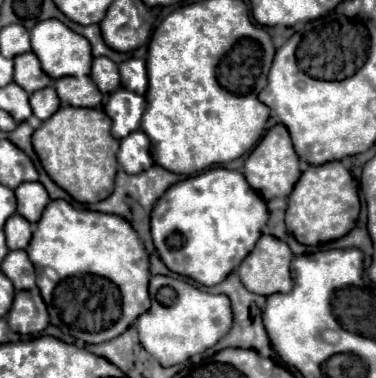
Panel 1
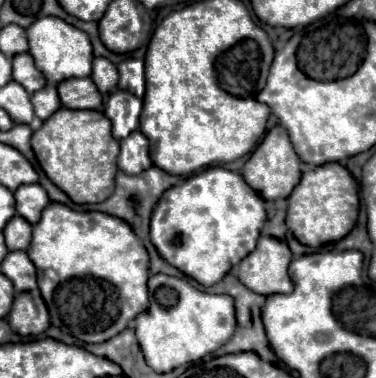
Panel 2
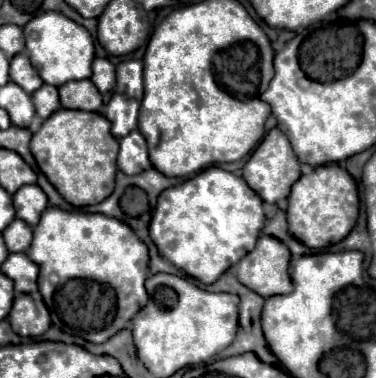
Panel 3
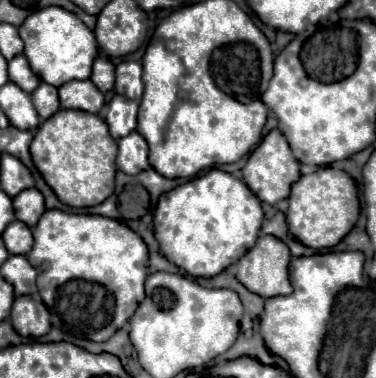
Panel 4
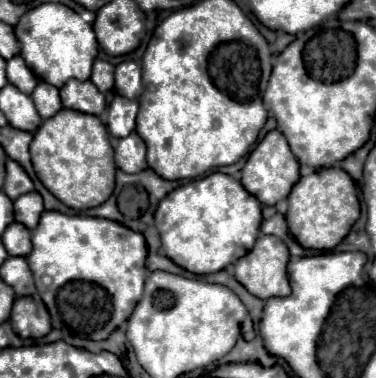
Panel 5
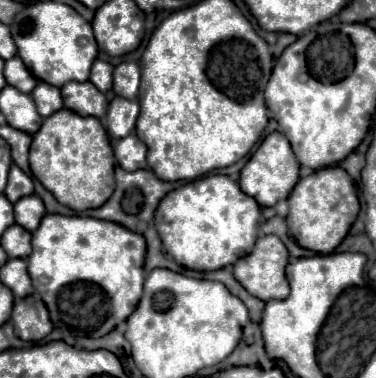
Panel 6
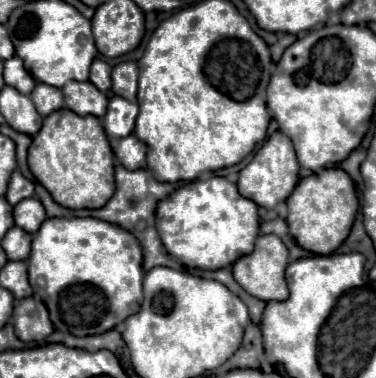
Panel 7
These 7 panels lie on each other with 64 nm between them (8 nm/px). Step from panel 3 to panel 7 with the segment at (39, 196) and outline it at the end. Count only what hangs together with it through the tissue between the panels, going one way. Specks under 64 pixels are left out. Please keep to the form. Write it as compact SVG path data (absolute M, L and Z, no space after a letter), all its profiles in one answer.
M36 198L22 200L20 204L14 206L14 220L18 228L34 234L40 228L40 224L46 220L44 206Z

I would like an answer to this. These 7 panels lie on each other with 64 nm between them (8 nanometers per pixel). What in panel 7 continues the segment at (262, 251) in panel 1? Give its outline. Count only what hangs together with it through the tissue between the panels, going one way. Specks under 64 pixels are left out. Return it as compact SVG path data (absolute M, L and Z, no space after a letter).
M262 234L258 236L256 240L256 248L252 254L248 256L242 256L234 266L232 266L232 272L234 272L234 280L254 298L260 298L264 302L270 302L270 300L286 300L288 298L288 286L286 286L286 280L284 280L284 270L288 266L288 248L284 246L284 242L274 236L274 234Z

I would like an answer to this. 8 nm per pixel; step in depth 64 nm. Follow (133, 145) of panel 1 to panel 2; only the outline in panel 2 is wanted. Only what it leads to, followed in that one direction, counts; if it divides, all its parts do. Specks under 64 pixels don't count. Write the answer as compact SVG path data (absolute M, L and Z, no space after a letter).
M136 130L124 140L120 140L120 154L118 154L118 168L126 174L140 174L152 166L148 154L148 140L146 136Z

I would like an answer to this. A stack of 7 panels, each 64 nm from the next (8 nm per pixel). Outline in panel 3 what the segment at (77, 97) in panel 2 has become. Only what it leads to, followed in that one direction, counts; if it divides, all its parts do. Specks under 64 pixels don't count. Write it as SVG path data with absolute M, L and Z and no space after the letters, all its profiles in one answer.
M72 80L60 86L58 90L60 90L62 108L98 112L102 106L102 94L92 84L92 80Z

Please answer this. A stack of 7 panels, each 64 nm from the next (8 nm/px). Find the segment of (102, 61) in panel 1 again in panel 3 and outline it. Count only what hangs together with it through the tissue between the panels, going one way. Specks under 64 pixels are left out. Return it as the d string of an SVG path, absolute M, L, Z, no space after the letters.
M96 58L92 62L92 76L90 80L96 84L96 88L104 94L114 90L116 84L116 72L114 72L114 64L106 58Z

